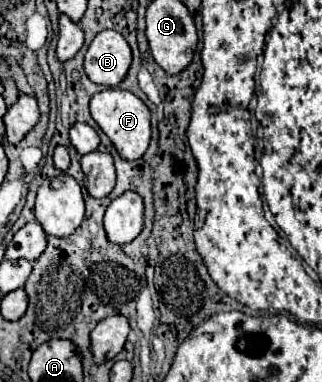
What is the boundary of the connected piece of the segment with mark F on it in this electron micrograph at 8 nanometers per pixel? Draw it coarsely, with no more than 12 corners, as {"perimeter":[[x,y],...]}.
{"perimeter":[[108,88],[90,112],[126,160],[148,150],[148,106],[132,92]]}

